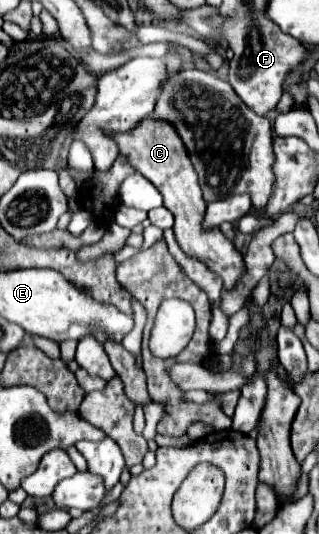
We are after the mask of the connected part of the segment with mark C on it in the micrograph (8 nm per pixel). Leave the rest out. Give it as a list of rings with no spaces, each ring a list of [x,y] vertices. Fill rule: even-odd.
[[[143,119],[137,127],[133,127],[127,133],[115,133],[111,135],[113,141],[119,147],[119,153],[135,167],[145,179],[149,179],[157,191],[163,195],[163,207],[167,207],[175,217],[175,239],[183,253],[191,259],[201,261],[209,271],[219,275],[223,279],[223,289],[233,291],[237,289],[239,279],[247,273],[243,255],[235,249],[235,245],[221,233],[219,227],[203,227],[205,219],[205,207],[201,187],[197,183],[197,173],[193,169],[193,163],[189,159],[187,147],[175,127],[169,121],[159,119]]]

